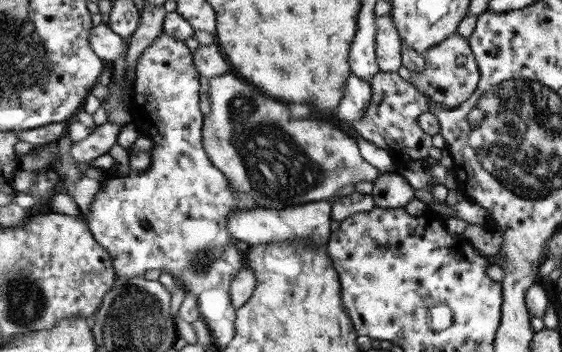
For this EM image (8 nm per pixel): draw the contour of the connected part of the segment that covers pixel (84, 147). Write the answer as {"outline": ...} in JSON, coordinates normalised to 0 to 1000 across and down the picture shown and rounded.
{"outline":[[[190,349],[176,358],[167,381],[128,412],[125,440],[139,460],[165,469],[167,455],[196,435],[196,423],[214,403],[214,384],[224,358]]]}

